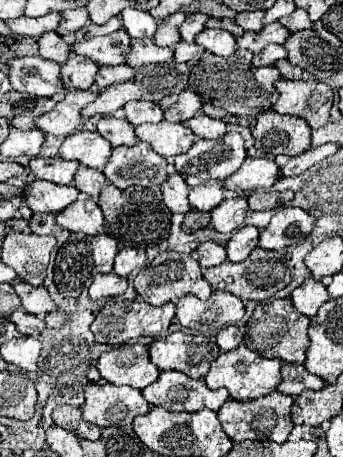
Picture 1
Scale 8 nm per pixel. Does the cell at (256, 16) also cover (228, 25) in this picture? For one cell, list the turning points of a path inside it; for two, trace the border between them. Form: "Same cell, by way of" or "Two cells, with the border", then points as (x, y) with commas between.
Two cells, with the border (233, 19), (234, 23), (240, 25), (240, 27), (244, 29), (245, 32)

